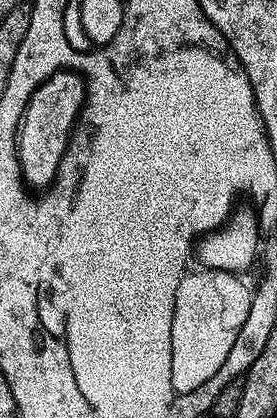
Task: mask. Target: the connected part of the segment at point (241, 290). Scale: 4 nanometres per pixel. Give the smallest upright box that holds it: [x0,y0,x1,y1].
[171,271,252,395]

